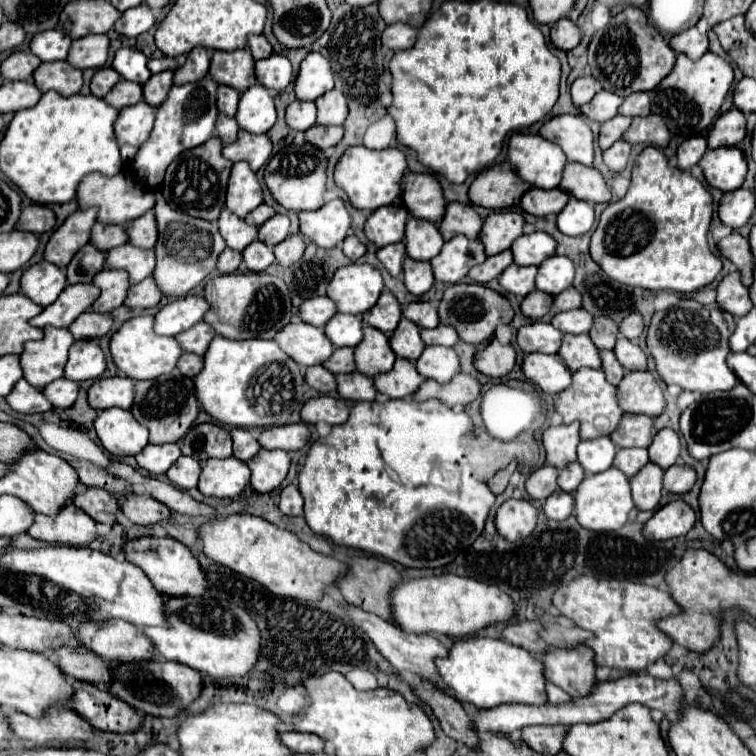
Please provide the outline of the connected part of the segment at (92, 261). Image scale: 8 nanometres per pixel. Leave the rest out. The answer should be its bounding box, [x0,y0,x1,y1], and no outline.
[67,243,105,283]

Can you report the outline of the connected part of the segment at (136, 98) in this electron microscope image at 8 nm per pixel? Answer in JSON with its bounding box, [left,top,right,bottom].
[105,79,143,109]

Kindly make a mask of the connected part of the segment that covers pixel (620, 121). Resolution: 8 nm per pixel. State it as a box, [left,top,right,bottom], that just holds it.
[599,115,633,151]

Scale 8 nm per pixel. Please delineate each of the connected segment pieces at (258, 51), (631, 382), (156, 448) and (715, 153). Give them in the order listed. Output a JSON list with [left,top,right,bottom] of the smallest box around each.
[[249,35,273,59],[617,371,667,417],[135,443,181,475],[699,147,747,191]]

